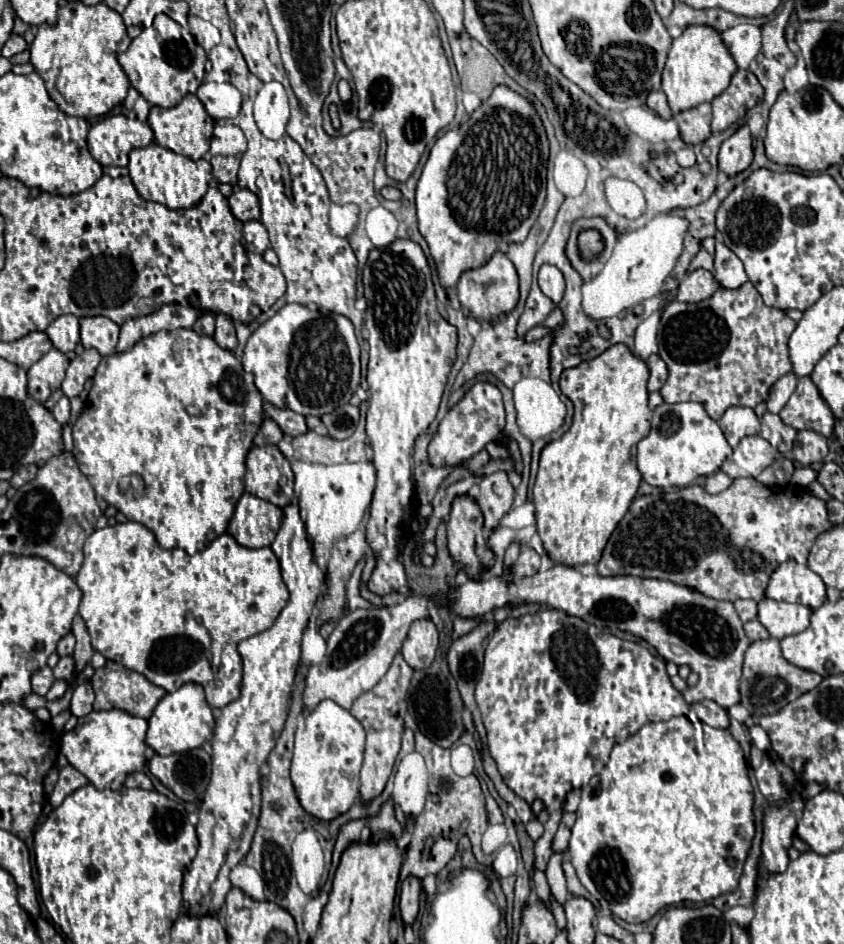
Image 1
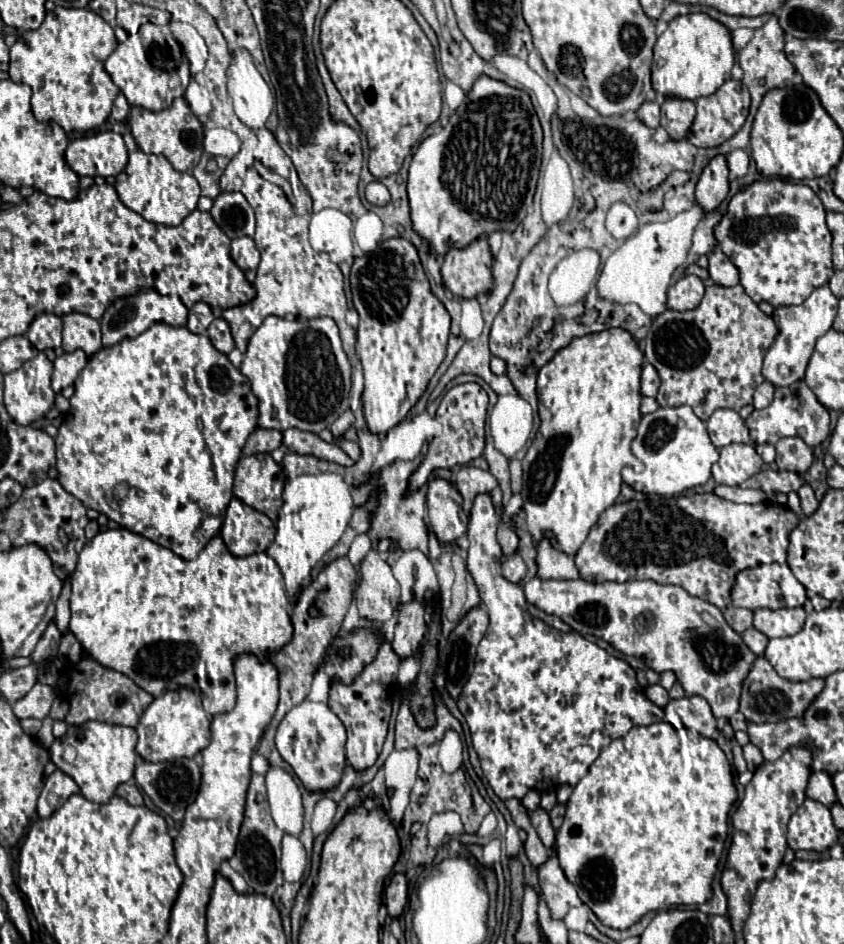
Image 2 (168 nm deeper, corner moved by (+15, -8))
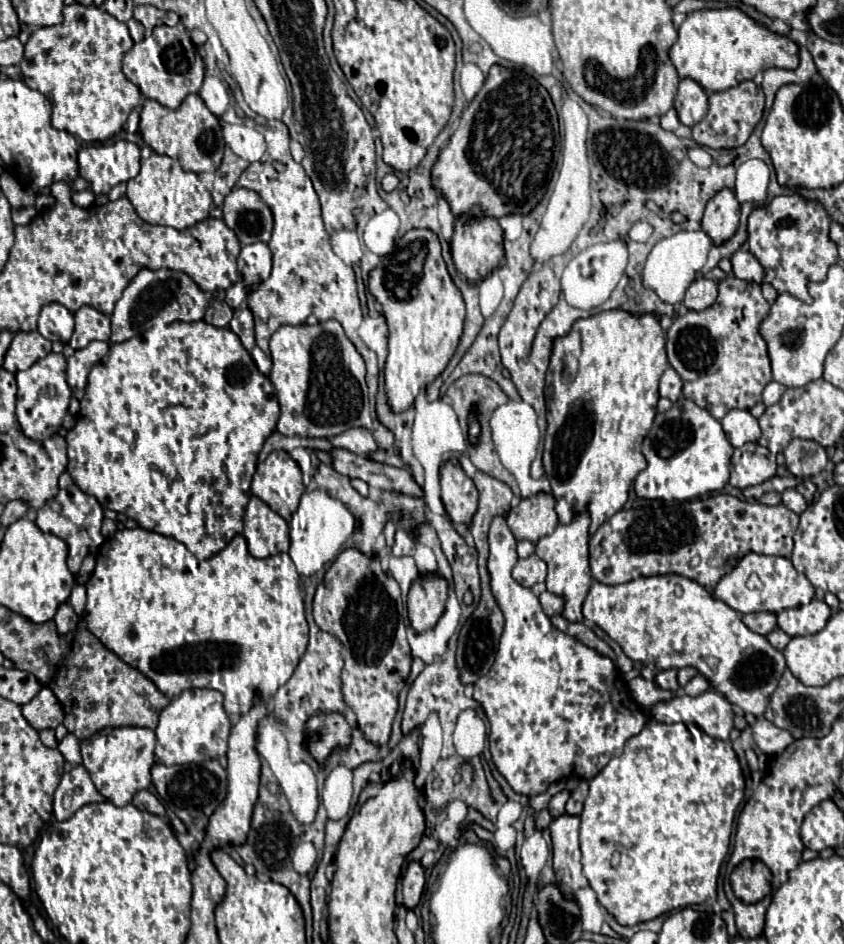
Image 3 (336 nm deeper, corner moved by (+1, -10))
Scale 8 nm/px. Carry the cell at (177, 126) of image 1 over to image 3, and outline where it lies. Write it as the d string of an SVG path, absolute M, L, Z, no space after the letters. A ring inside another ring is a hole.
M189 94L183 104L175 110L161 106L157 100L145 100L139 120L139 134L147 146L151 146L157 154L165 154L177 158L183 164L185 172L217 172L223 160L225 142L219 118L205 106L199 94Z

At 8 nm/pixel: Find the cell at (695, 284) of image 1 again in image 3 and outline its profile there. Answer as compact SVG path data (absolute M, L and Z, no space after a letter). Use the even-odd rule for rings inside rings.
M699 276L685 292L683 304L689 310L705 310L717 300L717 282Z

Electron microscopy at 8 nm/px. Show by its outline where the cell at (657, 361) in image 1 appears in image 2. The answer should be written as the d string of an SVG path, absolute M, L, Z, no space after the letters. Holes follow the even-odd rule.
M643 362L643 372L641 372L641 394L643 396L655 396L657 394L657 388L659 388L659 376L657 376L657 370L649 364L649 362Z

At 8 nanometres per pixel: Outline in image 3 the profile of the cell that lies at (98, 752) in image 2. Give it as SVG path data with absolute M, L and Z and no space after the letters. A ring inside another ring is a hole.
M125 726L125 728L103 728L87 740L81 740L83 766L87 768L95 788L115 806L131 802L135 792L145 790L151 784L151 766L155 764L155 732L149 728Z

